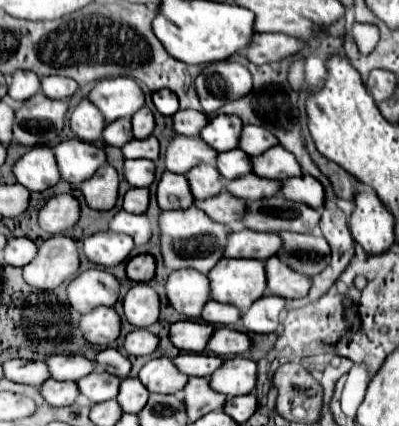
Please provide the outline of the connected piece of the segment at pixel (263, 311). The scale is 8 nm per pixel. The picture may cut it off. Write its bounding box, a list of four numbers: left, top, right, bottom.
[240,296,286,334]

